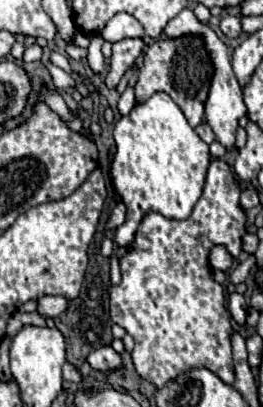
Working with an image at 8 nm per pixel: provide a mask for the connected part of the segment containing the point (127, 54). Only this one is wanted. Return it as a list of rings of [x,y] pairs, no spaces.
[[[127,38],[119,40],[113,44],[113,56],[111,56],[111,66],[105,78],[107,88],[117,88],[119,80],[123,74],[135,64],[135,60],[141,56],[145,42],[141,38]]]

